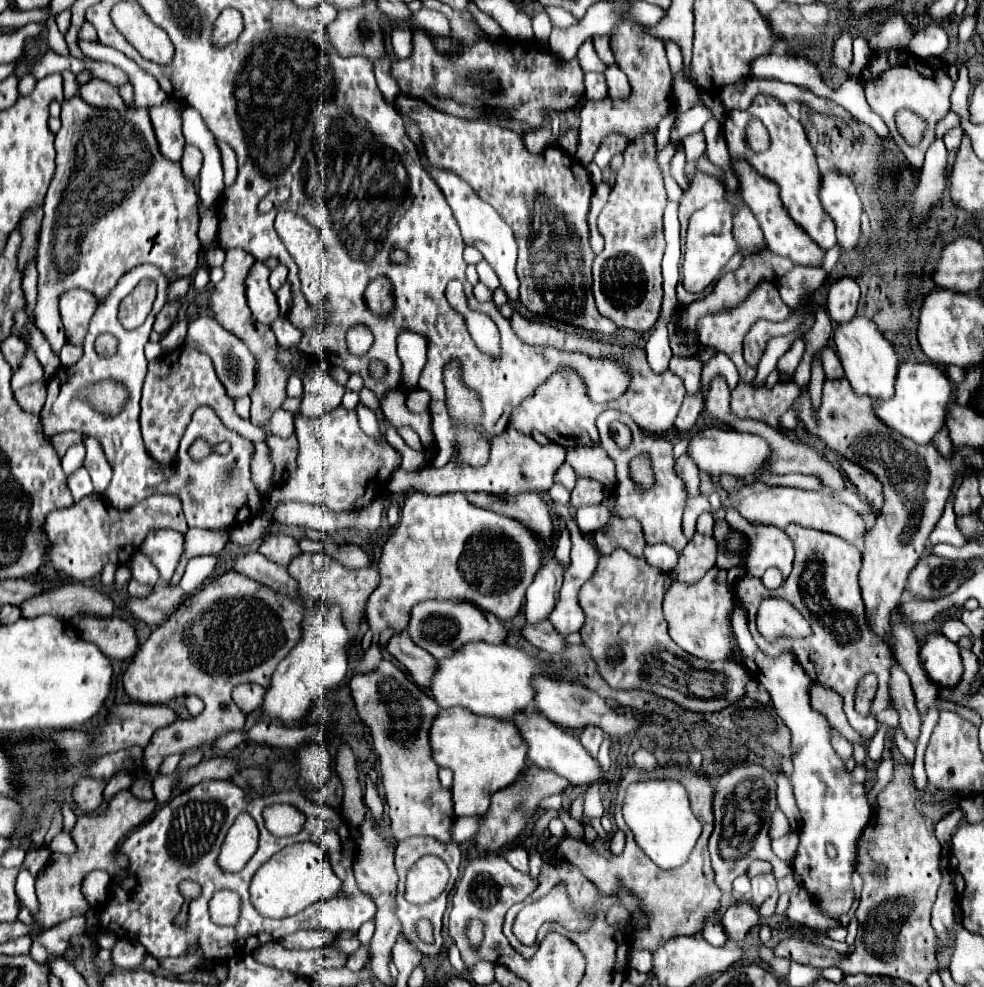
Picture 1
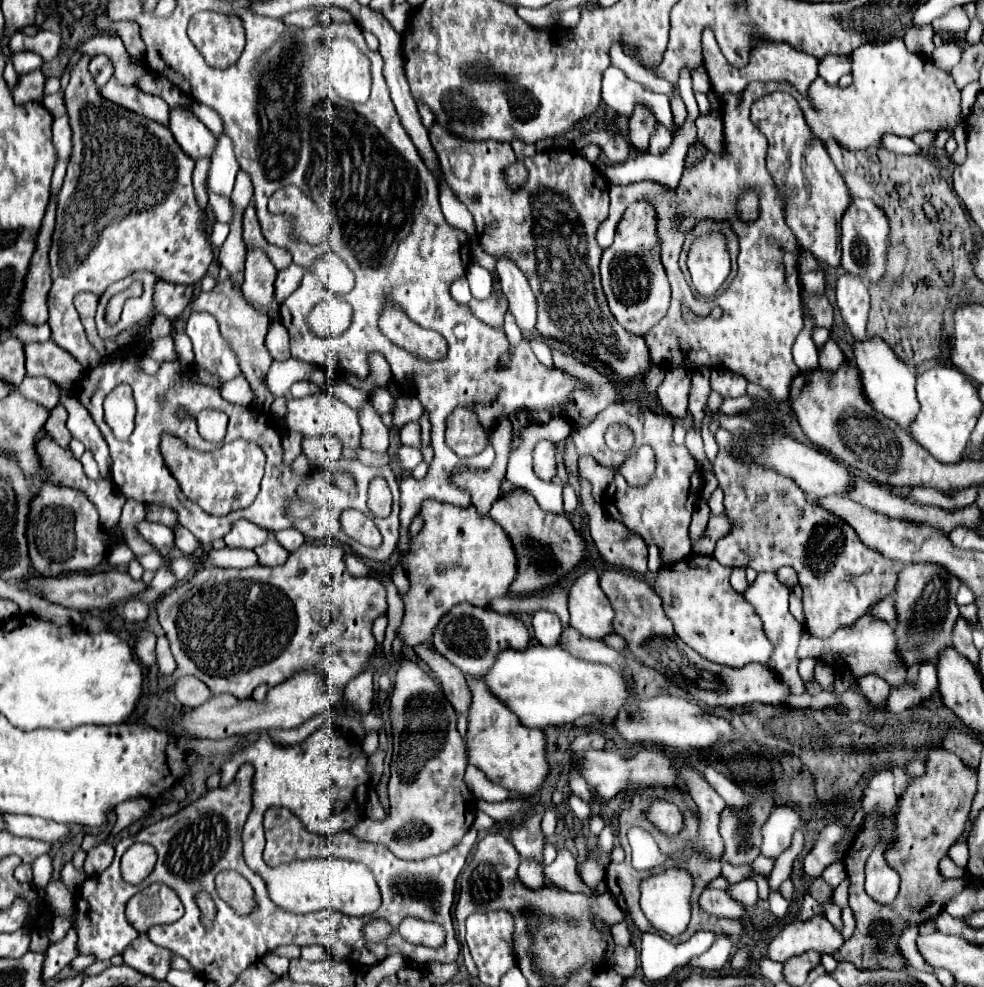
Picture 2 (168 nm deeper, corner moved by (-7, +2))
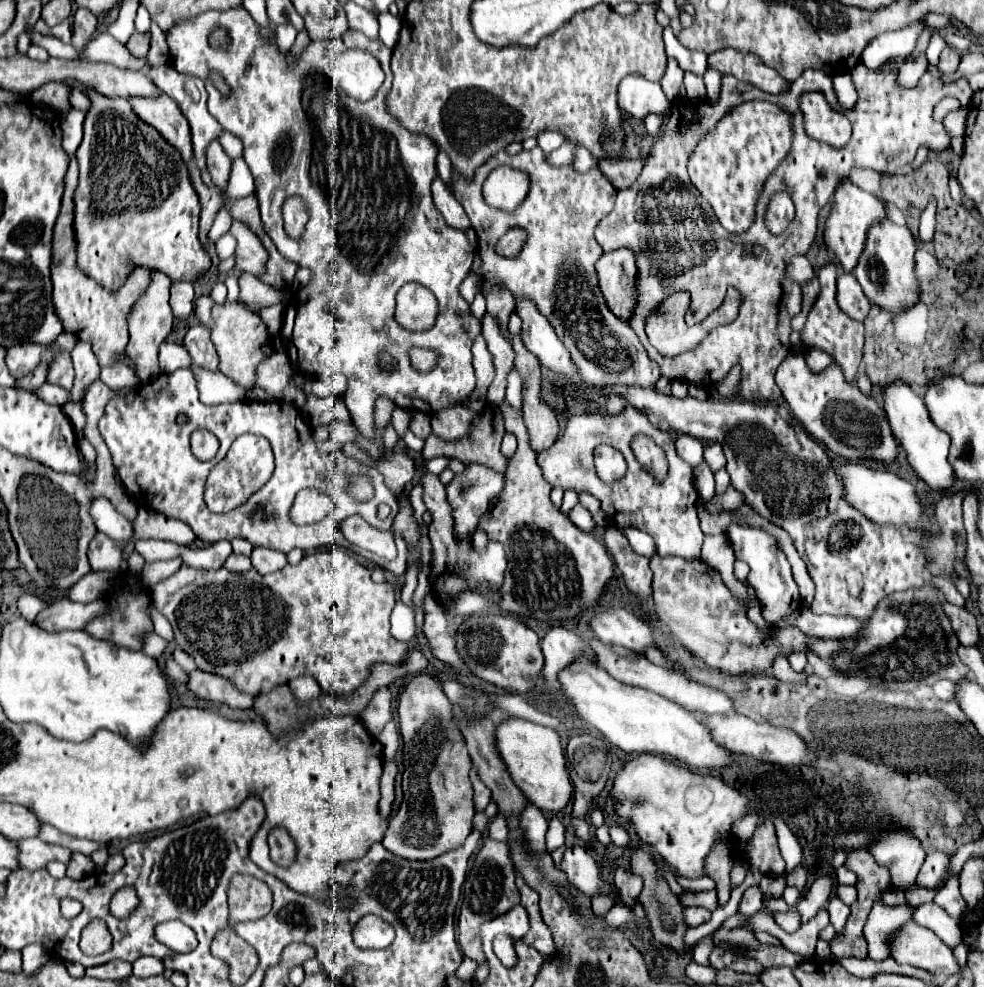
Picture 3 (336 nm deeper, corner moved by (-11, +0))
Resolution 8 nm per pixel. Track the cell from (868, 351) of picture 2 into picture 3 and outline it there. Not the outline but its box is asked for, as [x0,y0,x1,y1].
[884,382,956,492]

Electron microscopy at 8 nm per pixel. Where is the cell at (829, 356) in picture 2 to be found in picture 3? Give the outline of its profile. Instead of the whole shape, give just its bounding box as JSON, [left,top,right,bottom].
[806,350,832,372]

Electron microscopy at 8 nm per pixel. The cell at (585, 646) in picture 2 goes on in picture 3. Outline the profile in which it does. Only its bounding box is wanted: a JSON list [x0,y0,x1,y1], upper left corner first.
[590,640,732,716]

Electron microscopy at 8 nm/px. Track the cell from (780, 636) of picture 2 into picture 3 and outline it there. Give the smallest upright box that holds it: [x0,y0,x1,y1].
[726,522,800,626]

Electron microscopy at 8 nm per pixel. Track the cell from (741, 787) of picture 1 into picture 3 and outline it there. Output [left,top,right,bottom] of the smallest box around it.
[684,906,710,928]

